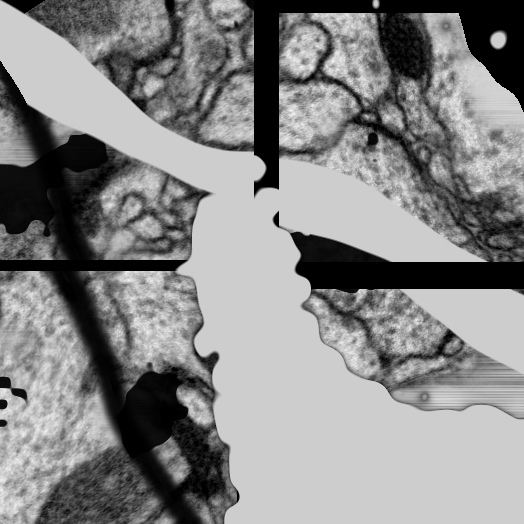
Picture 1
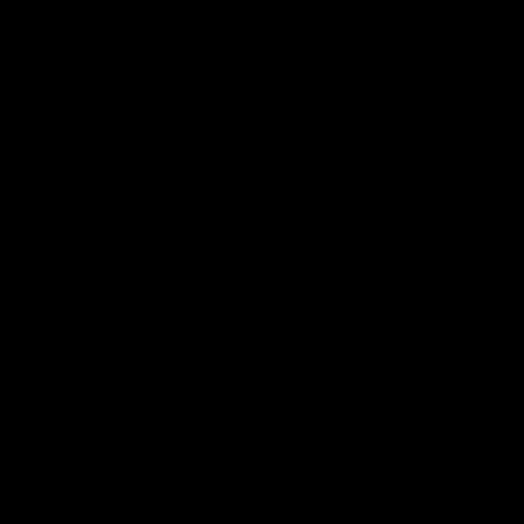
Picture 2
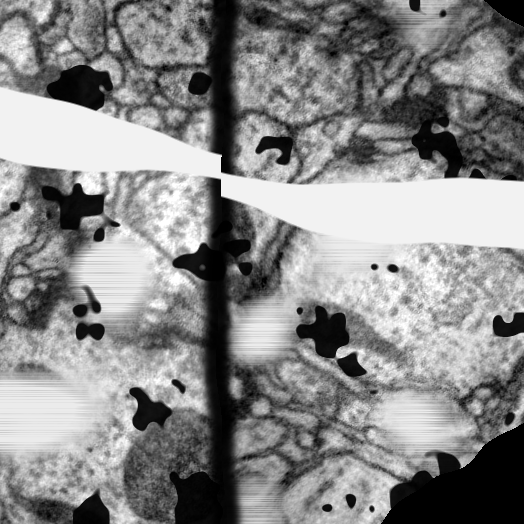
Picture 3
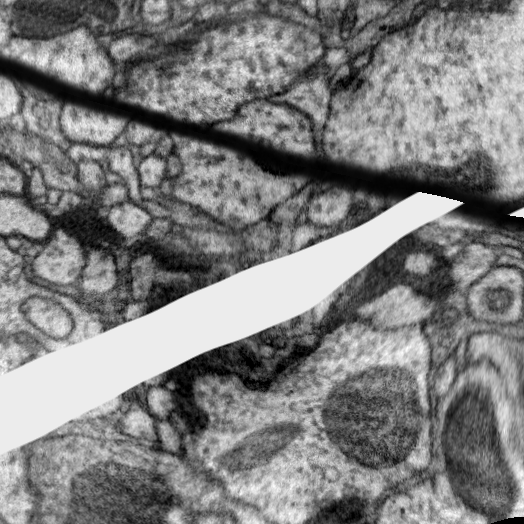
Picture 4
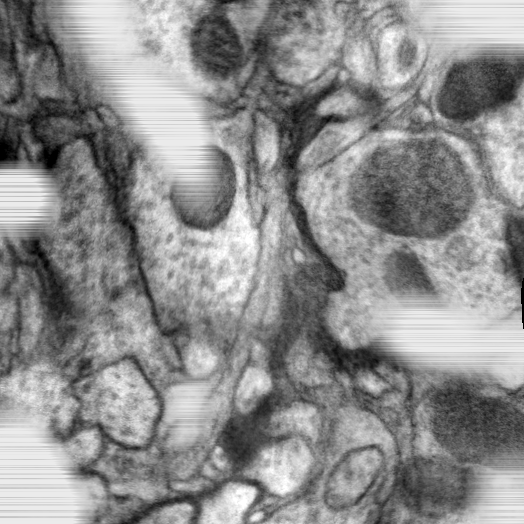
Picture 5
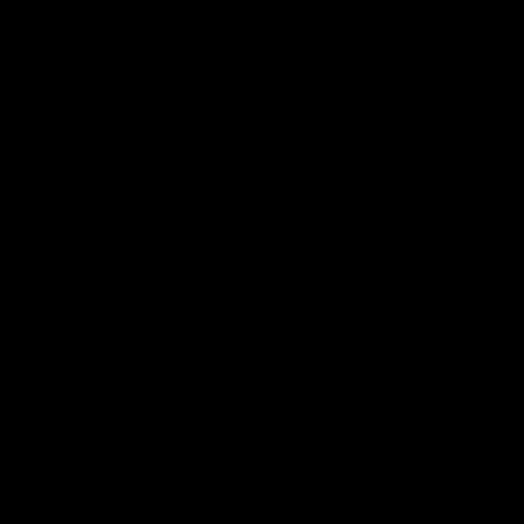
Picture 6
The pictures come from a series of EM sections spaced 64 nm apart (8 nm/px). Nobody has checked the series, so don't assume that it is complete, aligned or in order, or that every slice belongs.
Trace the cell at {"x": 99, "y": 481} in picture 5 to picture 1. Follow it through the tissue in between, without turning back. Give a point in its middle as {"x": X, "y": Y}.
{"x": 225, "y": 9}

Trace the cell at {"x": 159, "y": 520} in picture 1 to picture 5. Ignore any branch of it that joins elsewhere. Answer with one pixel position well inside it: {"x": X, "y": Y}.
{"x": 421, "y": 114}

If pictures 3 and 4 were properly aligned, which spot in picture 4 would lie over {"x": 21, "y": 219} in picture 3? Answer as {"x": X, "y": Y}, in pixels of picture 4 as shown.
{"x": 95, "y": 274}

